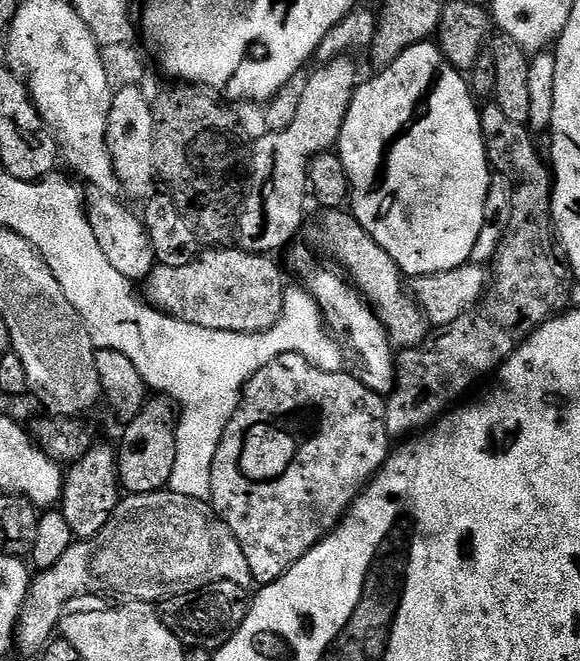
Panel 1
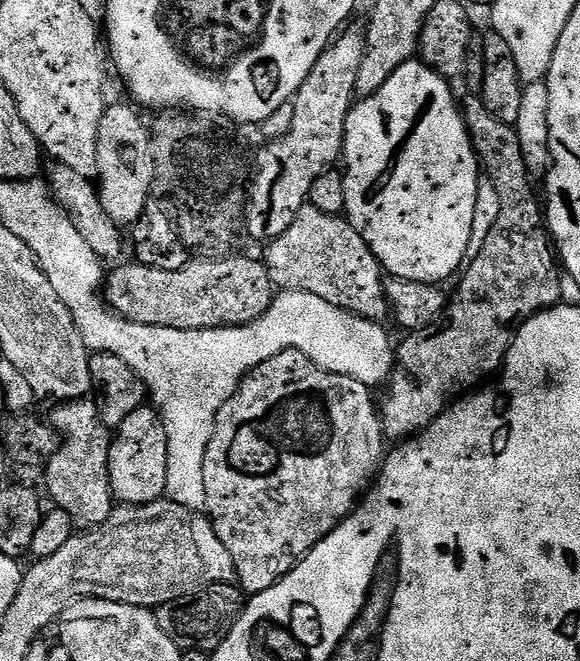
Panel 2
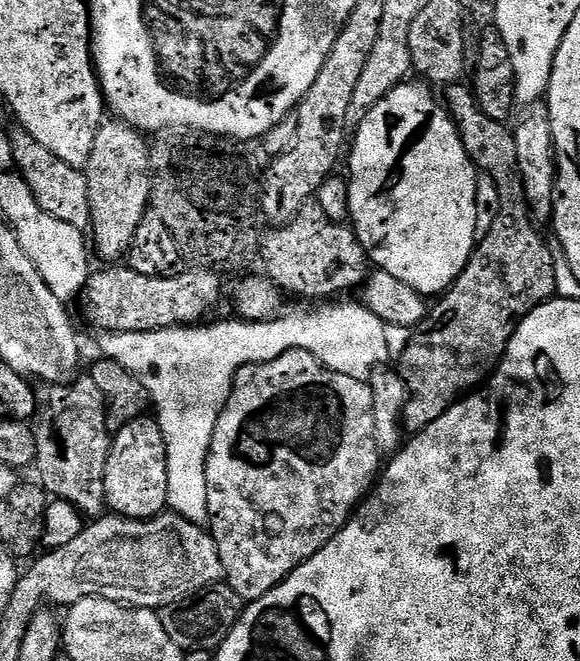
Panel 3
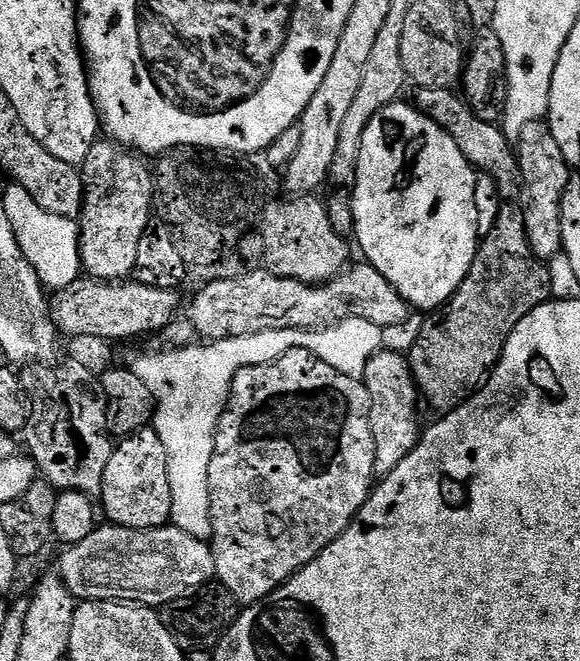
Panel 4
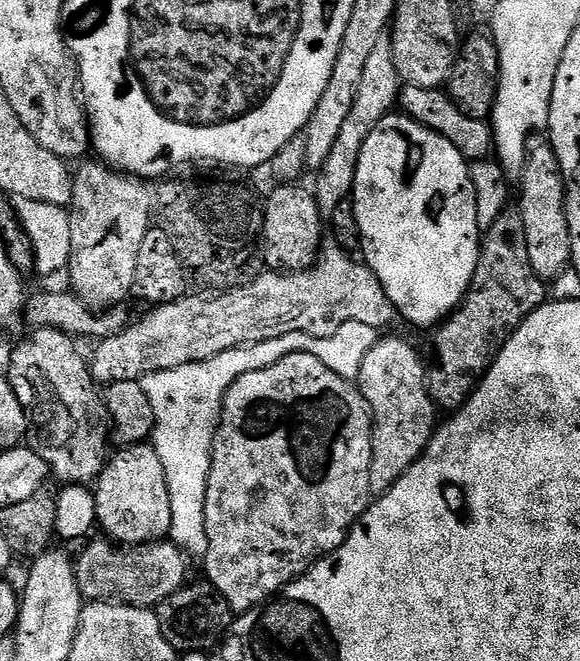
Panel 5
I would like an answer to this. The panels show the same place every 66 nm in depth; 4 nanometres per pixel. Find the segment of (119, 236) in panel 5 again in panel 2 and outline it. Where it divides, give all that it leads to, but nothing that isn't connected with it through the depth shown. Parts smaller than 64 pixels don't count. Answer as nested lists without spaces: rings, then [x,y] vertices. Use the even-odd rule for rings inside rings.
[[[109,103],[98,126],[98,170],[95,179],[98,181],[102,210],[106,210],[118,226],[135,224],[149,204],[151,196],[148,195],[153,195],[156,183],[149,125],[144,124],[136,112],[138,110],[128,104]]]

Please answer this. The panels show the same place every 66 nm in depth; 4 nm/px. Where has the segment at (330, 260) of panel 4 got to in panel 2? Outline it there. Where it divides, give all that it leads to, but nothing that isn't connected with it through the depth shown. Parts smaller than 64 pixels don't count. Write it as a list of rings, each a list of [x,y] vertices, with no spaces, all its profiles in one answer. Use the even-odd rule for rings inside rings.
[[[309,202],[298,218],[290,222],[290,230],[271,240],[265,248],[268,249],[262,254],[262,261],[277,289],[318,294],[318,298],[326,298],[326,302],[368,320],[389,319],[390,309],[384,293],[386,273],[370,246],[366,246],[362,234],[343,215],[326,214]]]

